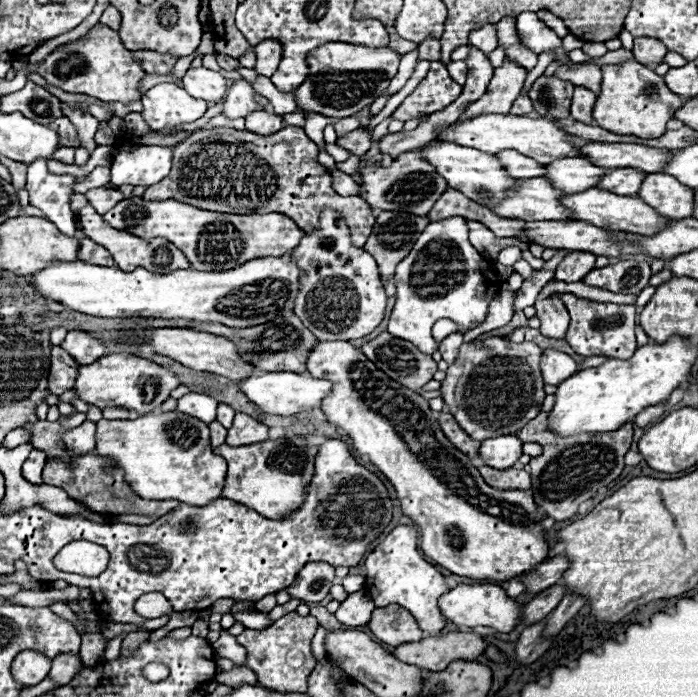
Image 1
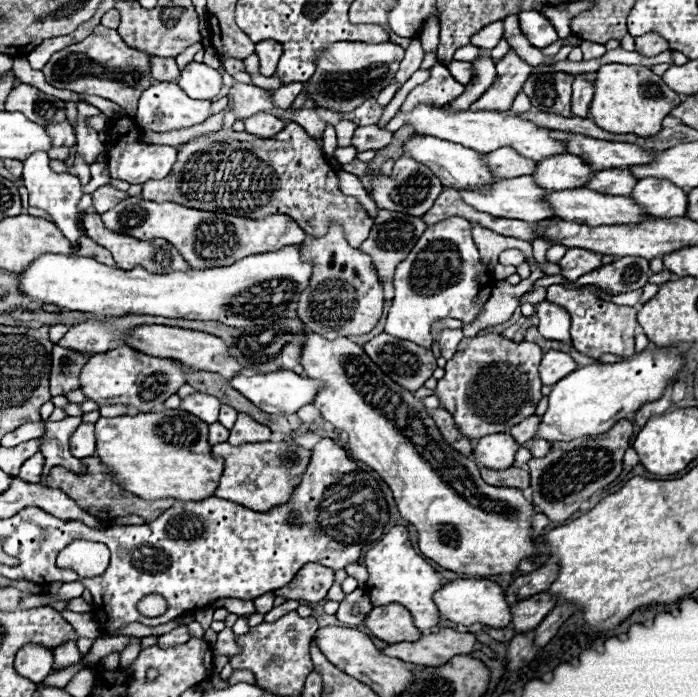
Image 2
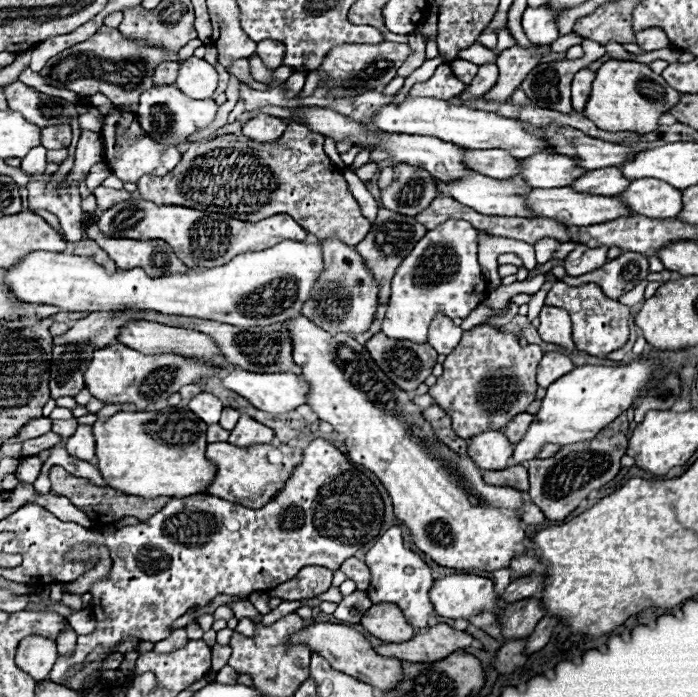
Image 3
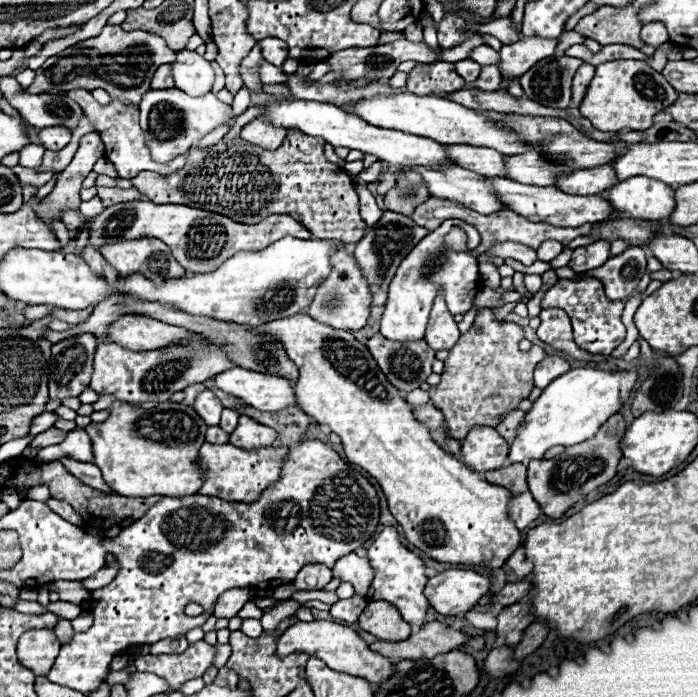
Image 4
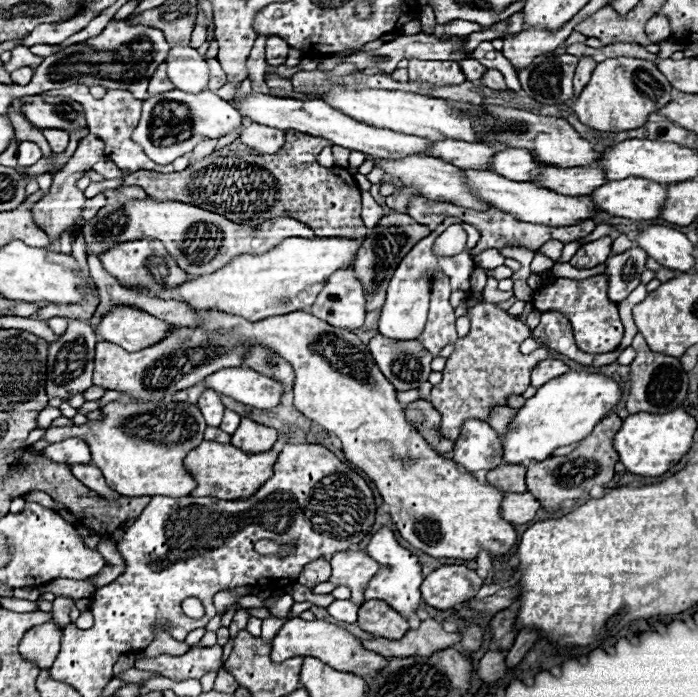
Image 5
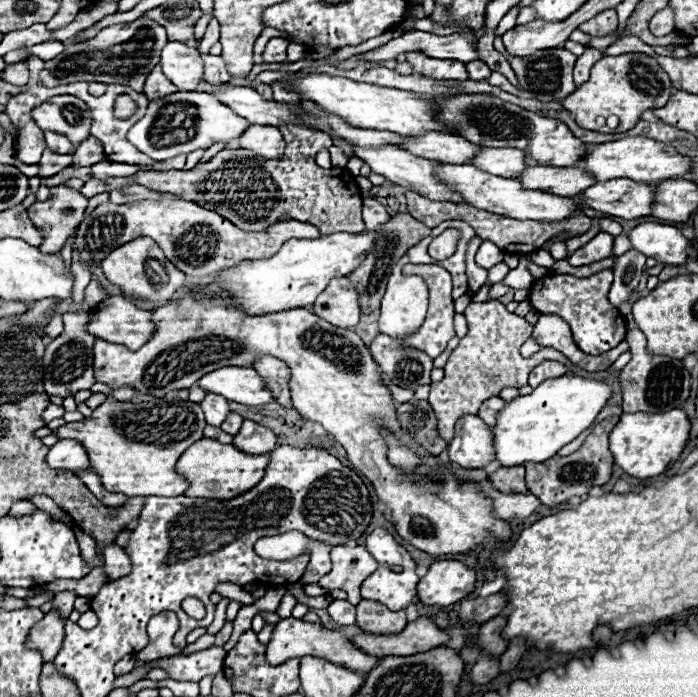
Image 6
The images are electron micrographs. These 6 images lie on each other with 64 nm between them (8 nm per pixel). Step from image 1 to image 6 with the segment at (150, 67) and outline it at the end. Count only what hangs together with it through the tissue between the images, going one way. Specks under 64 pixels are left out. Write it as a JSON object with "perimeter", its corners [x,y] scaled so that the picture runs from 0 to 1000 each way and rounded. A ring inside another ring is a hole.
{"perimeter":[[[221,95],[221,100],[212,106],[209,118],[206,118],[206,135],[212,143],[218,141],[235,141],[246,132],[252,132],[255,126],[232,106],[232,98],[229,95]]]}

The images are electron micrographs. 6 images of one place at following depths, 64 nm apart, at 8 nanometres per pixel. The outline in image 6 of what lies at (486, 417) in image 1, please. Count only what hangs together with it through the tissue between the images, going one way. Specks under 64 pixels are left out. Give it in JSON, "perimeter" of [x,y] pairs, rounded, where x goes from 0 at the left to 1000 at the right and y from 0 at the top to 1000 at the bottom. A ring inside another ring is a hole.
{"perimeter":[[[673,433],[665,453],[670,459],[670,476],[645,508],[642,522],[636,525],[636,542],[630,548],[619,548],[613,571],[628,600],[628,623],[636,631],[645,631],[650,626],[653,600],[662,600],[668,594],[685,594],[691,577],[702,568],[713,568],[716,560],[725,554],[751,554],[756,548],[756,537],[774,519],[799,516],[808,519],[814,537],[825,537],[822,522],[791,499],[777,499],[762,514],[748,514],[745,496],[754,491],[754,482],[759,482],[762,465],[756,465],[748,453],[728,448],[719,433]]]}

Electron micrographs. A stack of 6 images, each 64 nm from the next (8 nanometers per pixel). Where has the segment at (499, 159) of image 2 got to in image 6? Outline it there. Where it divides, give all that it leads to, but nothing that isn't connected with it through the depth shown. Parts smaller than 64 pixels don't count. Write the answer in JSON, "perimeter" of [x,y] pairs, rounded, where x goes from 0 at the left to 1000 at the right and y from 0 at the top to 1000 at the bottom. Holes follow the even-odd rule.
{"perimeter":[[[622,187],[602,195],[585,195],[573,212],[585,215],[587,221],[602,221],[602,227],[625,227],[628,232],[653,235],[670,235],[676,230],[676,221],[688,215],[688,209],[673,207],[662,195]]]}

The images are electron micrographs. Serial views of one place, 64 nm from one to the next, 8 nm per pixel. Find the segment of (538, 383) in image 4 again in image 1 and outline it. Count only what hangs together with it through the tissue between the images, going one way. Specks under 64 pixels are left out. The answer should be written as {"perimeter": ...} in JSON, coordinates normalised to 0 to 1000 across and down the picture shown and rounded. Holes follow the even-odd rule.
{"perimeter":[[[779,502],[774,531],[782,551],[797,554],[799,548],[808,548],[808,542],[819,539],[825,534],[828,522],[819,516],[819,511],[799,505],[799,502]]]}

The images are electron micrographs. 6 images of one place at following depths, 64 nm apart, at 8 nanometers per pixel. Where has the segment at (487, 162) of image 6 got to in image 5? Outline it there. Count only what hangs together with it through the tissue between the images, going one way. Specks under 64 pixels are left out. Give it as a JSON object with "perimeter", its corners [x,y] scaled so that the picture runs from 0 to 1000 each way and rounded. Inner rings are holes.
{"perimeter":[[[728,212],[708,218],[702,230],[702,244],[711,250],[722,250],[722,255],[734,255],[739,261],[756,261],[765,255],[771,244],[777,244],[779,235],[768,235],[759,215],[751,212]]]}

